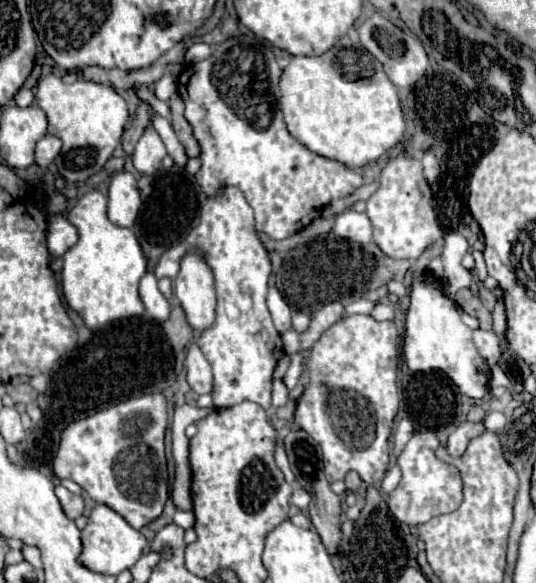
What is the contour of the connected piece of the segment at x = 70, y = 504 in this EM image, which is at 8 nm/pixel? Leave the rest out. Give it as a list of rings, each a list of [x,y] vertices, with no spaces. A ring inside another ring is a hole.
[[[61,485],[55,487],[55,495],[59,497],[61,507],[63,507],[63,511],[67,513],[69,519],[77,519],[83,513],[83,499],[81,499],[81,495],[73,495],[71,491],[67,491]]]

